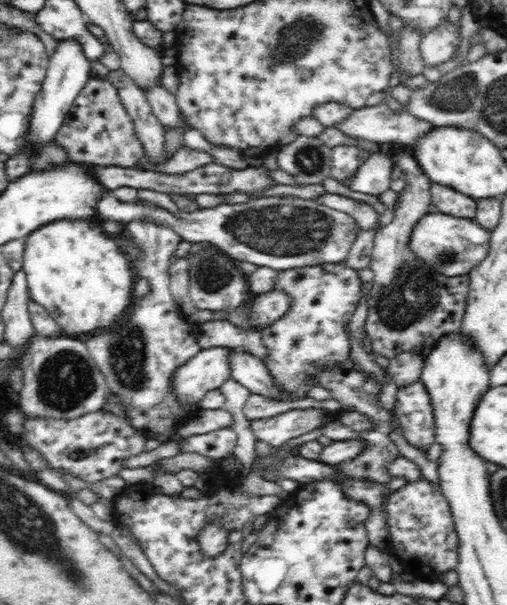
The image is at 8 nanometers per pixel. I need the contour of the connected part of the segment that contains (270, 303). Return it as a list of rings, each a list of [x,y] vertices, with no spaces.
[[[273,289],[254,296],[247,307],[248,321],[257,330],[268,327],[281,318],[291,306],[289,293]]]

